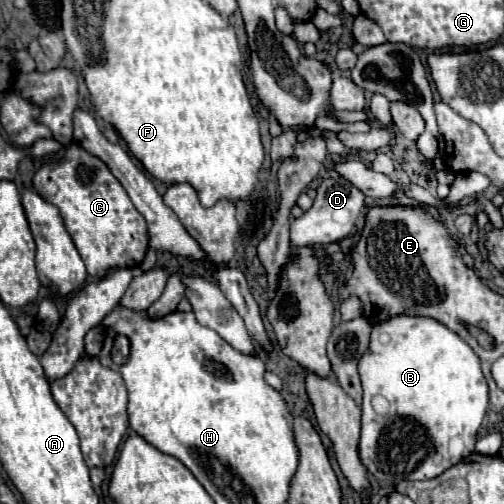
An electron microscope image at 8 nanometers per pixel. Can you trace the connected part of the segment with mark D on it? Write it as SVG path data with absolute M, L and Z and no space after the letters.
M329 176L317 188L317 198L313 206L301 216L295 218L291 224L291 246L315 246L315 244L329 244L347 238L365 206L365 196L343 176Z

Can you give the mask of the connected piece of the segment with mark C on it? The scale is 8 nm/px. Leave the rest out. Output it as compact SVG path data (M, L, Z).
M71 142L61 162L35 172L33 188L39 196L59 208L89 276L103 278L109 268L133 268L143 262L149 242L143 216L135 210L125 188L111 174L107 164L91 156L85 148Z

